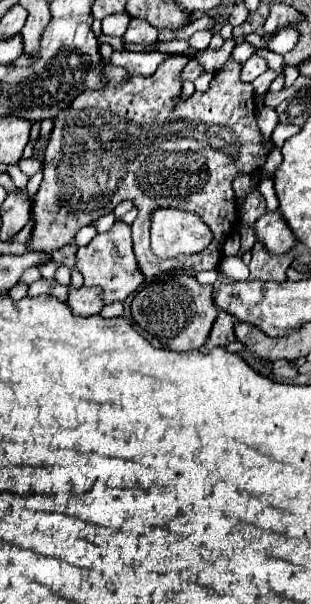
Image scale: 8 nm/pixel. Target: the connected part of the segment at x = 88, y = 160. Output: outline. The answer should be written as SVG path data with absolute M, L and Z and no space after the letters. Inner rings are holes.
M169 55L163 65L159 65L157 71L149 77L137 77L107 63L107 79L111 79L111 87L107 87L107 91L85 91L71 103L71 107L63 109L55 117L55 125L45 149L45 177L33 203L35 225L27 243L31 251L53 253L55 249L71 243L81 227L91 225L105 213L111 213L121 201L137 199L139 217L131 225L132 241L139 269L145 277L153 277L171 269L197 273L215 269L219 265L223 241L229 233L235 231L237 223L235 193L231 183L241 171L255 173L257 167L265 163L265 155L269 149L261 147L261 133L255 121L255 91L251 83L243 83L239 79L241 65L229 59L225 67L215 73L207 91L195 91L191 97L181 99L180 88L183 81L179 73L189 61L187 55ZM159 207L175 207L197 213L213 229L213 243L201 253L183 257L183 261L159 259L150 247L151 213Z

